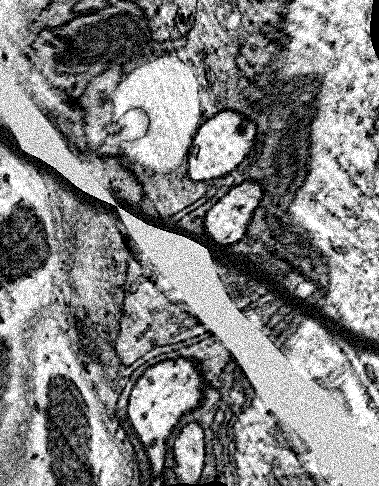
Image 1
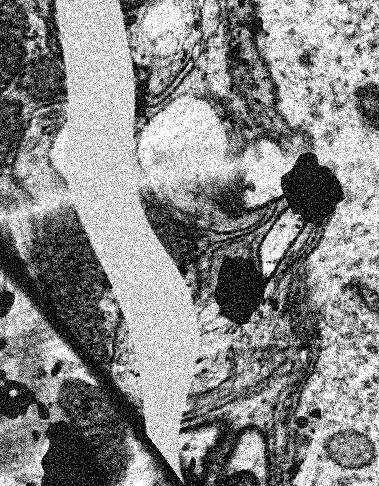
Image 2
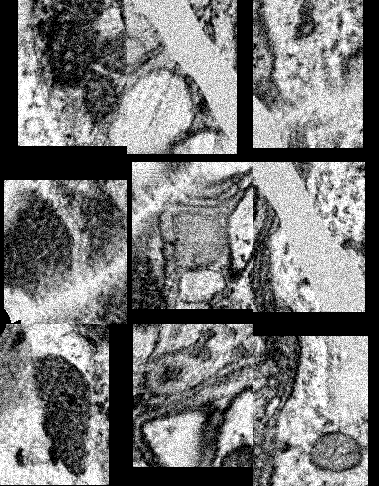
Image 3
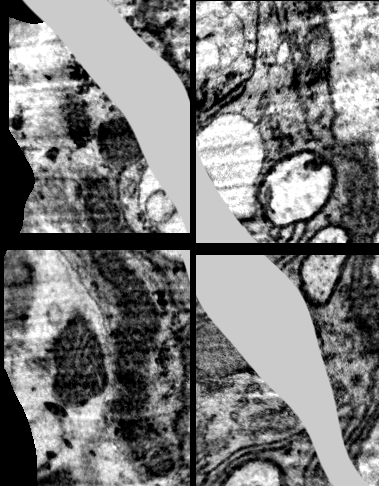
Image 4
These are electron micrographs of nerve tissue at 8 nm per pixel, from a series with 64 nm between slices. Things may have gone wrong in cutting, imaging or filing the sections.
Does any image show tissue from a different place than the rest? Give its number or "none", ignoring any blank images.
none

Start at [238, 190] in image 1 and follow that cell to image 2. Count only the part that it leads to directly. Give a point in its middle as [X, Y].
[287, 229]

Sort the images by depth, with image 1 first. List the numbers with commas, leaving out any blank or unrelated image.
1, 4, 2, 3

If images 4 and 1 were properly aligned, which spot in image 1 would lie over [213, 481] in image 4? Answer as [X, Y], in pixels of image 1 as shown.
[128, 379]

